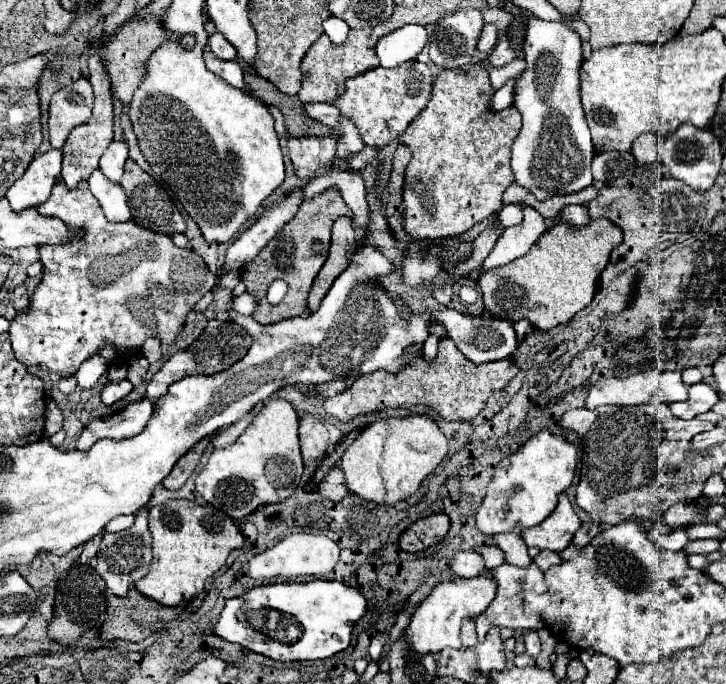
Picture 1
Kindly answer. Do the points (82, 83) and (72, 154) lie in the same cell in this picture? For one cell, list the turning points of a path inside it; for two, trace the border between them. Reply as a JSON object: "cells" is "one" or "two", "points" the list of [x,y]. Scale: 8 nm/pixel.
{"cells":"two","points":[[61,149],[65,145],[71,130],[75,126],[88,122],[89,118],[91,118],[94,94],[89,79]]}

